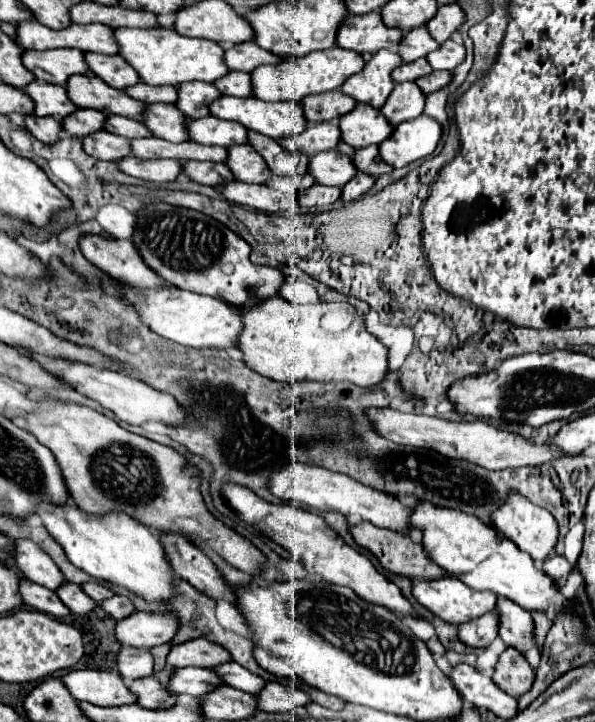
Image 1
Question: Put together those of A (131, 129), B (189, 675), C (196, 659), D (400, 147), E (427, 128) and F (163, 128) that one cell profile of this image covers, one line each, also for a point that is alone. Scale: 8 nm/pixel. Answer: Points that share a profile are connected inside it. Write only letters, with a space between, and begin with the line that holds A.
A
B
C
D E
F

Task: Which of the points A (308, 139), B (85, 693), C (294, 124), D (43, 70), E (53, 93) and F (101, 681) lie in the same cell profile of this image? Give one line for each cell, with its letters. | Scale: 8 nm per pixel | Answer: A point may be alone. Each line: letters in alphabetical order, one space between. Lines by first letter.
A
B F
C
D
E

